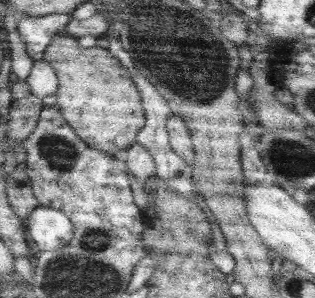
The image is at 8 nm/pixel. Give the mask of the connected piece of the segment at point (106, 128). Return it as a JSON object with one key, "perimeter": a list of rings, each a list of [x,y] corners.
{"perimeter":[[[59,34],[45,47],[43,60],[53,67],[58,78],[58,87],[55,93],[57,103],[54,111],[59,115],[62,113],[61,116],[66,123],[88,147],[112,155],[112,153],[123,154],[129,145],[135,143],[136,134],[145,124],[145,111],[142,109],[141,95],[134,87],[134,81],[130,79],[128,71],[110,53],[110,50],[101,46],[84,48],[80,46],[78,39]]]}

